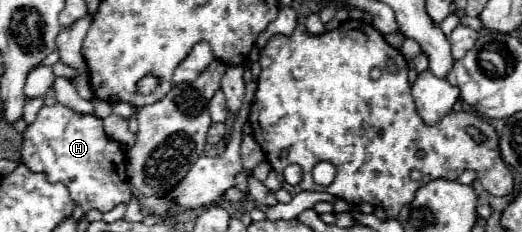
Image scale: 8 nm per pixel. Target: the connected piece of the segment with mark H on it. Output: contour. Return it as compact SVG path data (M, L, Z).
M54 104L54 106L44 106L38 112L38 118L32 126L26 128L24 132L24 144L22 144L22 160L24 164L34 170L34 172L46 172L50 182L64 182L66 188L70 190L70 196L74 202L78 202L84 210L102 210L108 212L112 210L116 204L120 202L128 202L130 194L128 194L128 176L126 176L126 156L124 150L120 148L122 144L112 140L100 118L94 116L78 116L74 114L70 108L62 106L62 104Z

